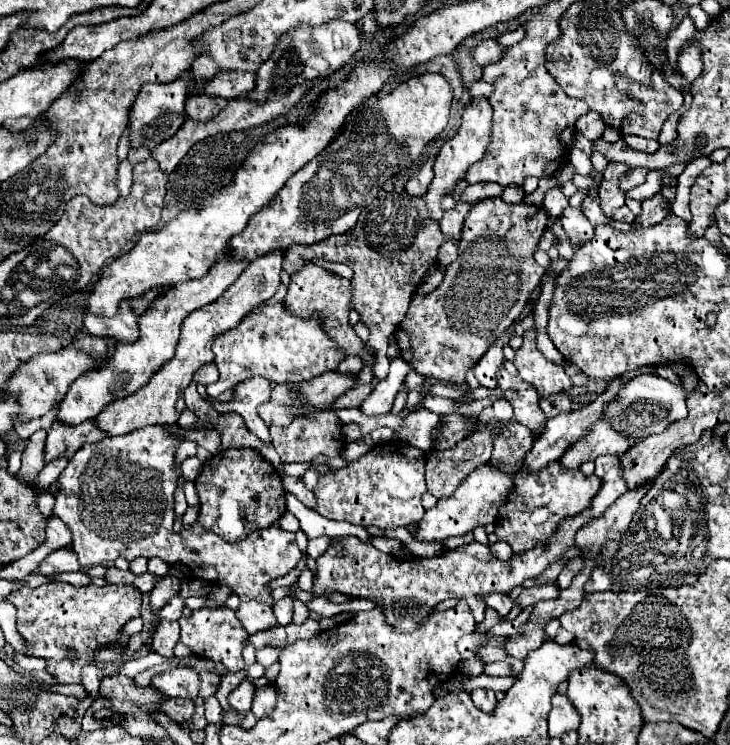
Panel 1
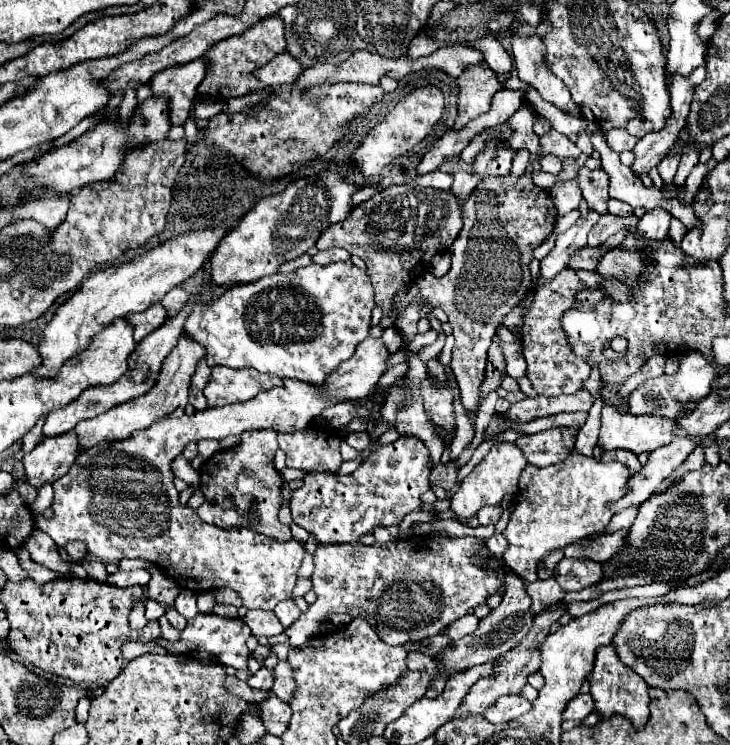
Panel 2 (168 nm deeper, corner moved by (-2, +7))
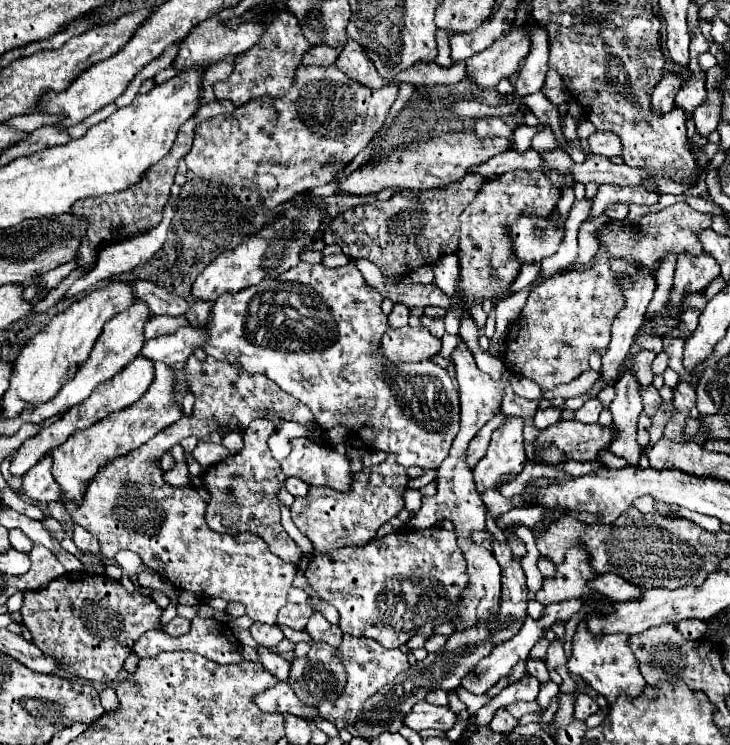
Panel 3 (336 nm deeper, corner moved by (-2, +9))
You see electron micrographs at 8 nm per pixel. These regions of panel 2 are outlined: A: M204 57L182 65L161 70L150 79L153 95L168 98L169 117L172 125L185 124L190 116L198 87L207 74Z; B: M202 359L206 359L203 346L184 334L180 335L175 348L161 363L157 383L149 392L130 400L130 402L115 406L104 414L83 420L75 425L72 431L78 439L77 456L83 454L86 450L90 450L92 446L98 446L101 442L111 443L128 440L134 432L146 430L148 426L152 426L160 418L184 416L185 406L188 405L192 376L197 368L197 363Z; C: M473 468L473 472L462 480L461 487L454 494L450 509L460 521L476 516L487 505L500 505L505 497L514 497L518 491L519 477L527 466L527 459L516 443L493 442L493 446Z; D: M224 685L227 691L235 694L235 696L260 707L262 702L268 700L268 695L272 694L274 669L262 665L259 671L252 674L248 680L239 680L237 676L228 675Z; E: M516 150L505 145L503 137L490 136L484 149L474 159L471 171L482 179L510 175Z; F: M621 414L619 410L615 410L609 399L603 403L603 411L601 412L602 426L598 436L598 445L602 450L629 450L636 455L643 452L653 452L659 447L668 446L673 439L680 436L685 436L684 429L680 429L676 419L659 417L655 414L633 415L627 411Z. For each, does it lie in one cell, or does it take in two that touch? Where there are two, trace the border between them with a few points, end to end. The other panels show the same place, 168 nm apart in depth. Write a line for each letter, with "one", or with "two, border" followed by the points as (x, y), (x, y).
A: one
B: one
C: one
D: two, border (245, 680), (252, 688), (268, 689), (270, 691)
E: one
F: one

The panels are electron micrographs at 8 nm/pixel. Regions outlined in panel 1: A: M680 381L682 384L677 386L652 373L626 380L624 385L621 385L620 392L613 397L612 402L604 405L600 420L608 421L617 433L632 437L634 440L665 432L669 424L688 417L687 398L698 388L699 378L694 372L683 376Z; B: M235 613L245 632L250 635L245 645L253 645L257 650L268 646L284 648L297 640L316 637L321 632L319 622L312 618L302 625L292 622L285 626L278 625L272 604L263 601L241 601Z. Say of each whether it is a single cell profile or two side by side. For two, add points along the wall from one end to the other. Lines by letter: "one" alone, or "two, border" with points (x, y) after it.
A: one
B: two, border (277, 625), (264, 631), (254, 632), (250, 636)

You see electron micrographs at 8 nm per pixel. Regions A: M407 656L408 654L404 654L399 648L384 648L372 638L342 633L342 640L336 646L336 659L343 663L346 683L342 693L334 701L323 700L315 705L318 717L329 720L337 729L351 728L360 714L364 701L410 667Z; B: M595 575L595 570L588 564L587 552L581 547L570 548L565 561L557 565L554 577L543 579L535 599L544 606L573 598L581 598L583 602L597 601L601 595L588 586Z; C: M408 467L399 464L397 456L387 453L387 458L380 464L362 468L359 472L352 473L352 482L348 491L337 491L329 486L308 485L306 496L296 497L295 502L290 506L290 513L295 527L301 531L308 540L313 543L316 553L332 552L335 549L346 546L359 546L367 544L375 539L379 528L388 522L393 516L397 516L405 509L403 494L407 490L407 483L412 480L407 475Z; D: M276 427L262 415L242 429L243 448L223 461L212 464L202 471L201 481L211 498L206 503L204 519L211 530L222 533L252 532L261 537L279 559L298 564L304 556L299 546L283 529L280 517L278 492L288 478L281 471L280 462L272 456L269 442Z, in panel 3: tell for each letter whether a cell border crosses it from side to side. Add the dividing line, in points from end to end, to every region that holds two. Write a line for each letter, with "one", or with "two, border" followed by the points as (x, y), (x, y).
A: one
B: one
C: one
D: one

